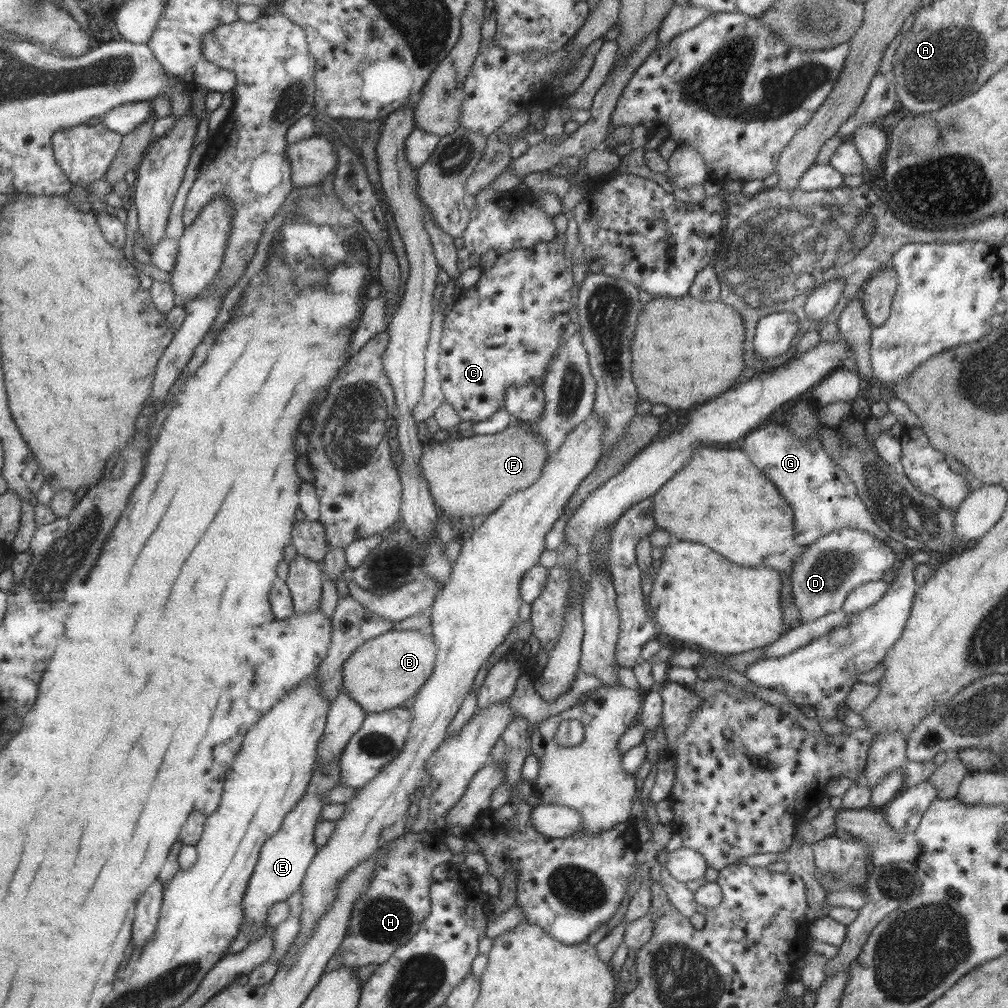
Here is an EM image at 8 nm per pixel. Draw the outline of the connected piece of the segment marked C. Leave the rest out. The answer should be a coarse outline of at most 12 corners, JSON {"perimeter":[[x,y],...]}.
{"perimeter":[[556,236],[498,255],[445,312],[459,420],[540,386],[569,322]]}

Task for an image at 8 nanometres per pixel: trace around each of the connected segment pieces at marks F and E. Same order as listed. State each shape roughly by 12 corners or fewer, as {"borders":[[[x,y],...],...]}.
{"borders":[[[519,425],[422,443],[439,514],[493,513],[540,477],[545,443]],[[337,758],[314,767],[309,786],[261,846],[241,907],[249,944],[273,903],[300,888],[318,848],[313,830],[325,792],[339,786]]]}

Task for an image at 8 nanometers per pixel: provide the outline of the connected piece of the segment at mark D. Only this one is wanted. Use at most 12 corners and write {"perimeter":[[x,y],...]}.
{"perimeter":[[840,529],[805,546],[791,598],[800,624],[842,608],[895,564],[885,542]]}

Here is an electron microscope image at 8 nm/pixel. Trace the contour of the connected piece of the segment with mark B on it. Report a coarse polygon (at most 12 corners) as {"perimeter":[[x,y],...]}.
{"perimeter":[[391,630],[341,666],[363,713],[403,706],[429,678],[431,633]]}

